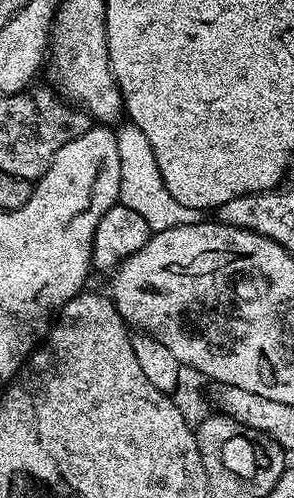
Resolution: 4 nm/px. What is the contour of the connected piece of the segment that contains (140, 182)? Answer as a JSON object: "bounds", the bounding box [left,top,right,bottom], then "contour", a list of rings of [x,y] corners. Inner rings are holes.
{"bounds":[117,125,201,232],"contour":[[[133,125],[126,126],[120,126],[117,131],[121,157],[119,202],[124,203],[129,209],[134,209],[136,213],[141,213],[152,232],[200,222],[201,212],[189,205],[181,205],[181,201],[173,201],[169,189],[165,189],[161,173],[157,169],[157,157],[153,157],[153,145],[149,145],[145,133],[141,133],[141,129]]]}

